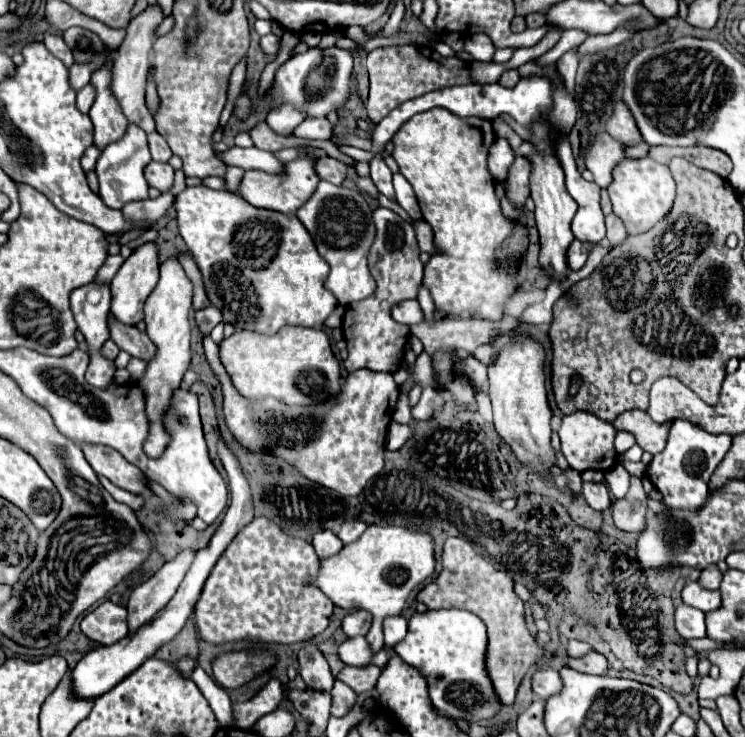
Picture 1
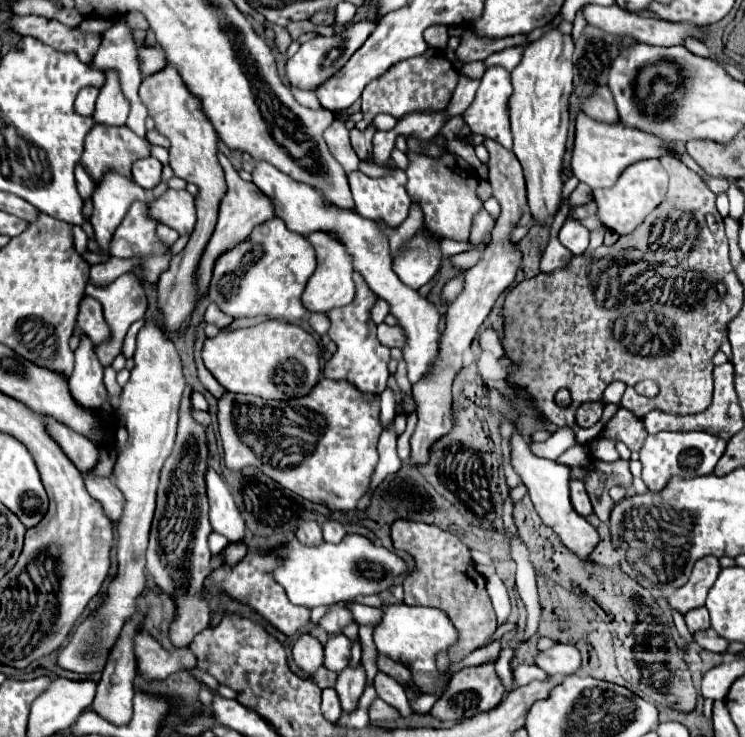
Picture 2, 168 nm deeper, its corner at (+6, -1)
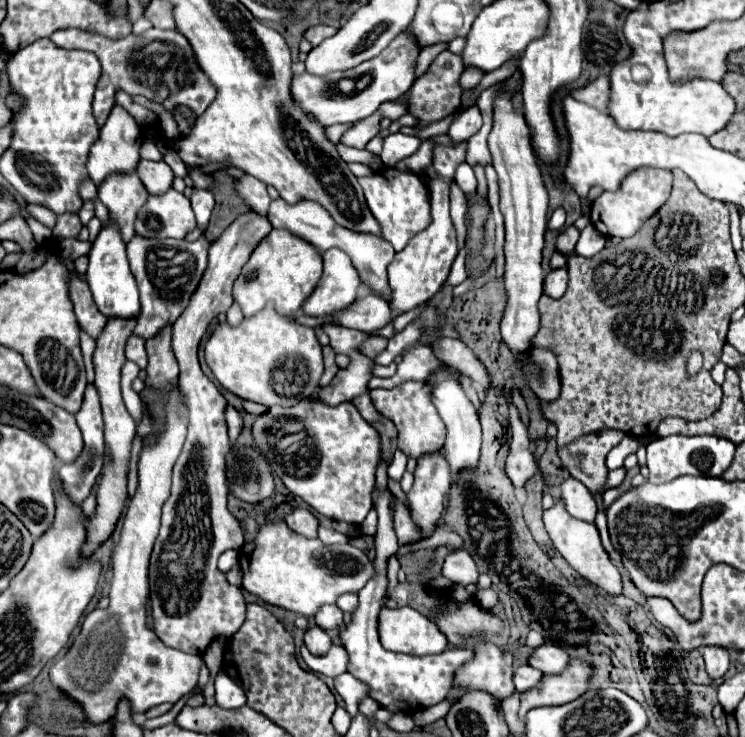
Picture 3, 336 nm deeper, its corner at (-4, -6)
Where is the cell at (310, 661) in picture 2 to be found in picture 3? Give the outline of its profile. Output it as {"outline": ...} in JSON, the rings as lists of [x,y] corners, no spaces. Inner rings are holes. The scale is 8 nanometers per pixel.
{"outline":[[[318,626],[306,630],[306,634],[304,634],[304,644],[306,644],[306,648],[308,648],[312,654],[324,654],[324,652],[332,646],[330,636],[328,636],[322,628],[318,628]]]}

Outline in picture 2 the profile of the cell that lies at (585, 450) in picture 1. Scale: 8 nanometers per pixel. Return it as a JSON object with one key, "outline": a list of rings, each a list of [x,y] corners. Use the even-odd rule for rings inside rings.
{"outline":[[[560,427],[548,441],[542,443],[534,443],[532,449],[536,455],[546,457],[546,459],[558,459],[564,451],[568,451],[570,447],[578,445],[578,441],[574,439],[574,431],[570,427]]]}

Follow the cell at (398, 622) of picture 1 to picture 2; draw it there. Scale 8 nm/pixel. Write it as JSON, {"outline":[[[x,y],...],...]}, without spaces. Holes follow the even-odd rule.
{"outline":[[[352,605],[350,611],[354,613],[358,625],[368,625],[368,627],[372,627],[372,629],[376,629],[376,627],[382,623],[382,617],[384,617],[384,609],[380,609],[380,607]]]}

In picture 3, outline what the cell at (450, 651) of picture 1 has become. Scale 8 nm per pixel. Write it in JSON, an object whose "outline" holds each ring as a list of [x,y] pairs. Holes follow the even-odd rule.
{"outline":[[[384,606],[378,616],[378,634],[380,634],[380,642],[386,650],[400,652],[400,654],[412,654],[412,656],[440,654],[448,646],[446,636],[436,628],[436,624],[432,624],[426,616],[422,616],[420,612],[416,612],[410,606],[396,608],[396,610]]]}

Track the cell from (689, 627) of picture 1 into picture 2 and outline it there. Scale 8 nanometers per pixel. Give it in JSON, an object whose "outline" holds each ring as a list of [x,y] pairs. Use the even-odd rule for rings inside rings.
{"outline":[[[706,629],[706,631],[702,631],[702,635],[692,635],[692,637],[700,647],[714,651],[714,653],[722,653],[728,647],[728,641],[724,637],[720,637],[714,629]]]}

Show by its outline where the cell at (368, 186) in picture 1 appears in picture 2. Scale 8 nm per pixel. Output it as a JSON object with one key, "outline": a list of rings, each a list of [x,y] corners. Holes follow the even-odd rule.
{"outline":[[[396,169],[384,177],[372,179],[362,171],[348,175],[350,191],[358,213],[366,219],[382,219],[390,227],[400,225],[408,217],[410,197],[406,193],[406,175]]]}

